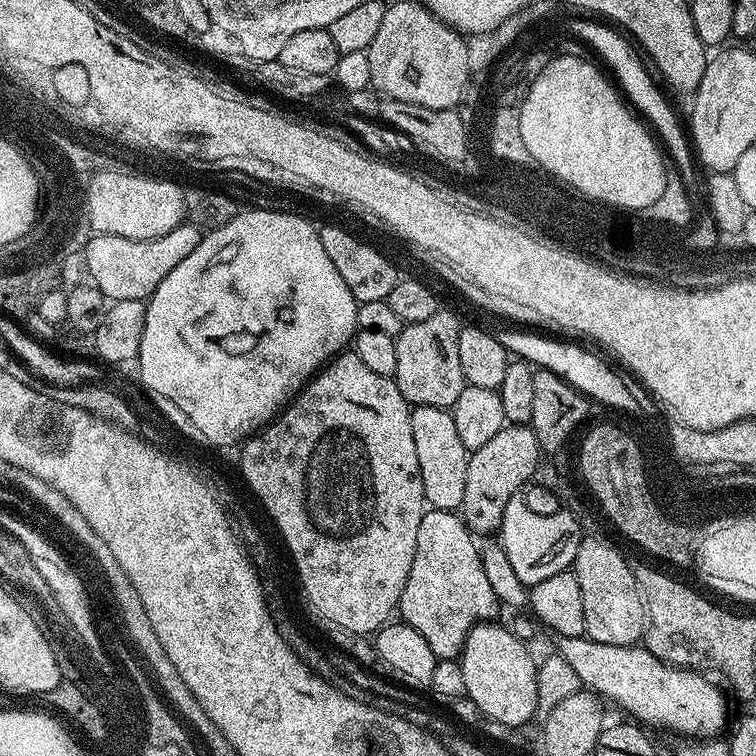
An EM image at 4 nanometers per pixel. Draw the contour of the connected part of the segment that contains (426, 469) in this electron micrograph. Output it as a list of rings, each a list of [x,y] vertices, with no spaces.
[[[415,406],[411,409],[410,430],[414,434],[414,450],[418,453],[418,470],[422,474],[422,490],[429,509],[456,512],[463,505],[469,450],[462,446],[451,411],[438,406]]]

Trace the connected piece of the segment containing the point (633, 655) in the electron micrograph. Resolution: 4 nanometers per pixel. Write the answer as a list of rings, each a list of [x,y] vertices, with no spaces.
[[[587,634],[583,636],[561,636],[558,643],[558,655],[566,658],[578,674],[581,685],[591,690],[605,701],[614,700],[620,707],[629,712],[629,717],[635,718],[641,725],[652,728],[665,728],[668,732],[677,732],[680,738],[716,738],[729,723],[728,704],[724,696],[707,680],[707,675],[696,670],[675,668],[673,664],[664,664],[654,654],[648,652],[647,647],[610,646],[606,642],[594,642]]]

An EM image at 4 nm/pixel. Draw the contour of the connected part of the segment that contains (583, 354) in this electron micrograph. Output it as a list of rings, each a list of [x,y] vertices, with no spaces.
[[[487,313],[486,327],[491,337],[498,338],[509,355],[517,359],[525,360],[533,367],[548,370],[567,381],[569,385],[577,389],[591,401],[598,401],[610,408],[616,408],[624,412],[641,411],[640,403],[635,398],[628,386],[600,358],[589,351],[582,350],[578,345],[568,340],[556,340],[540,334],[516,330],[510,326],[500,326],[501,317],[494,313]]]

